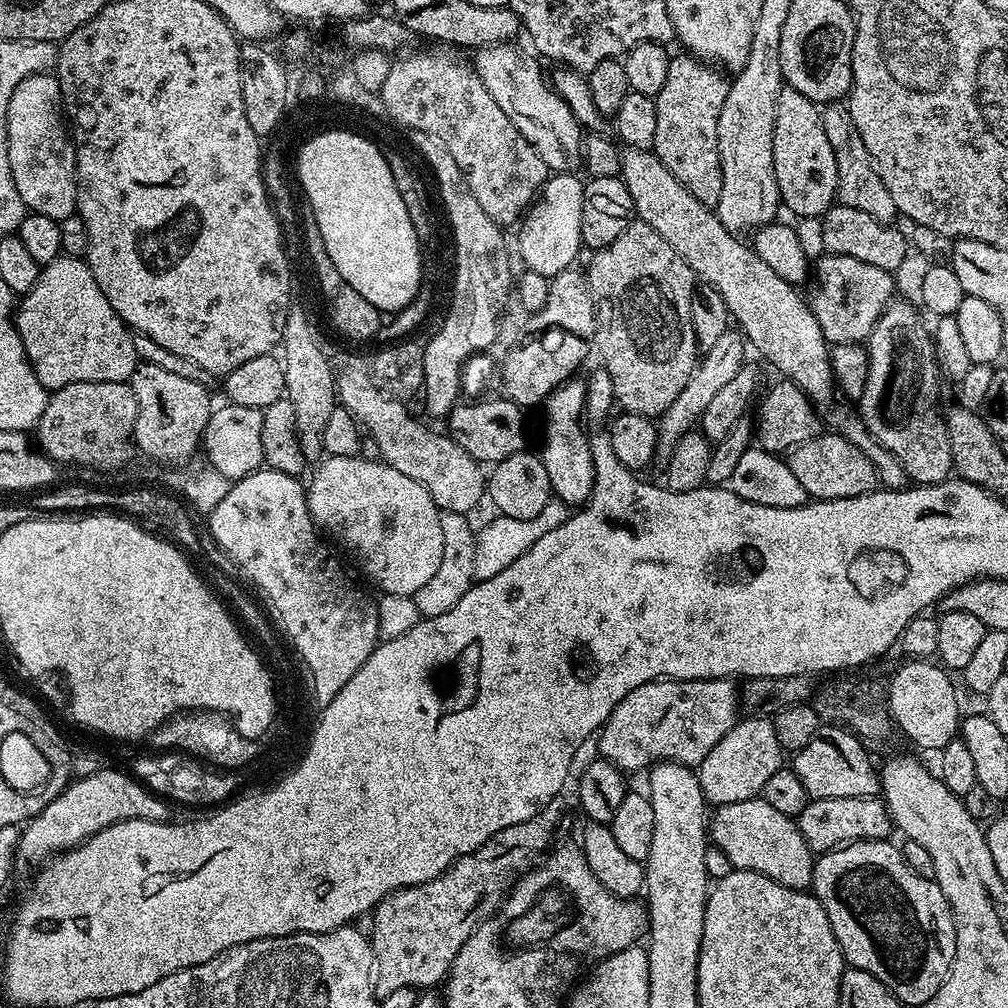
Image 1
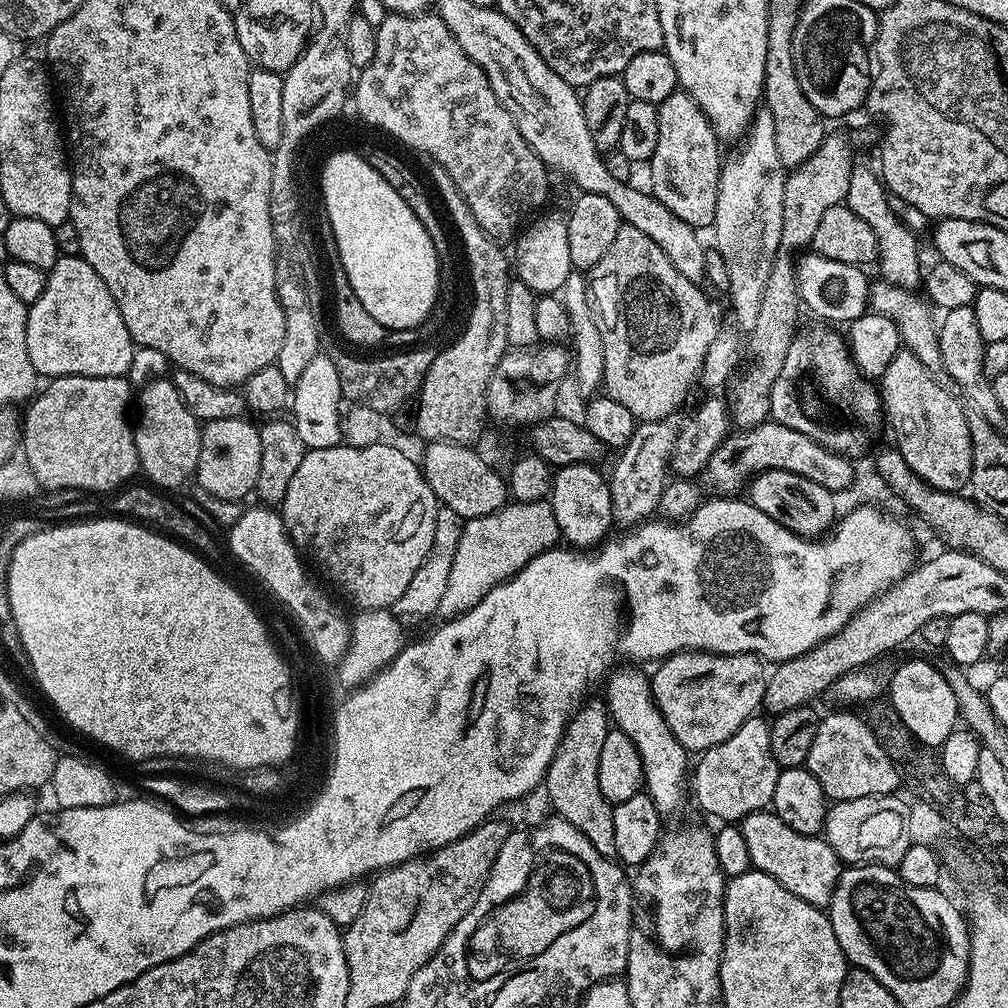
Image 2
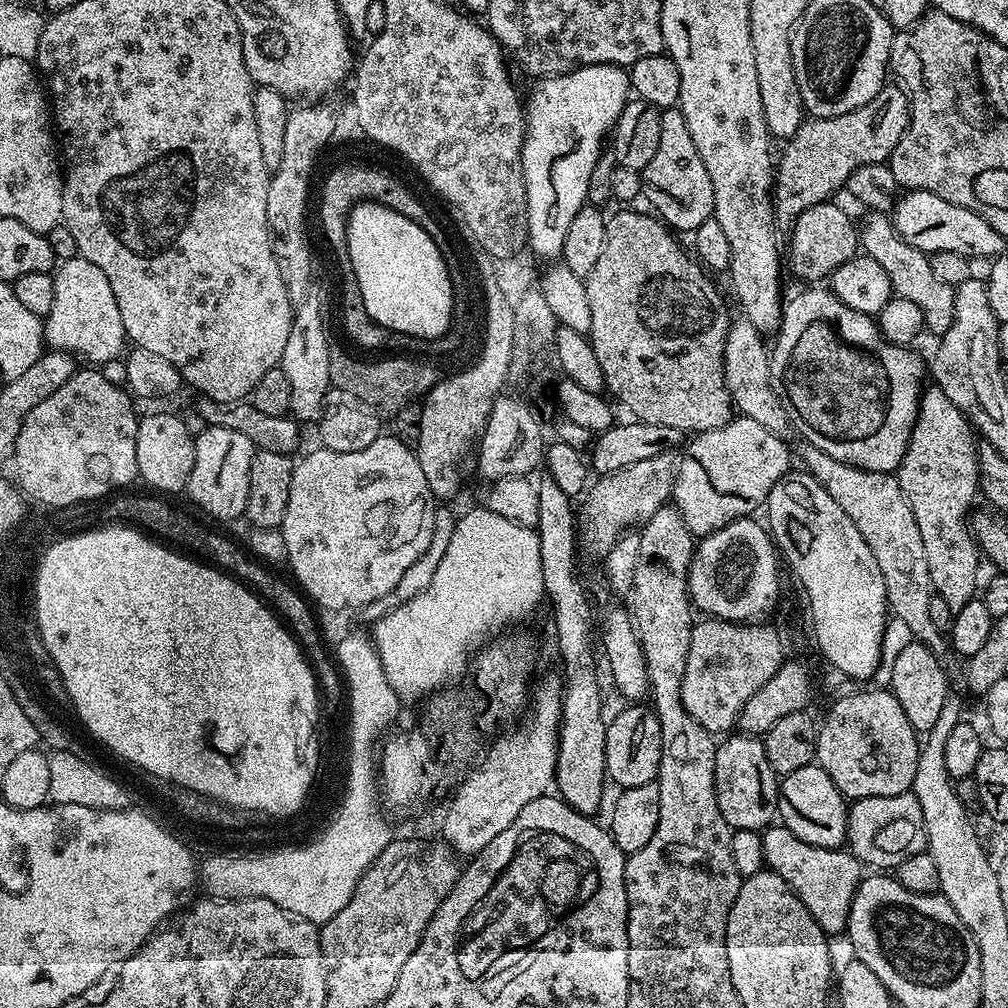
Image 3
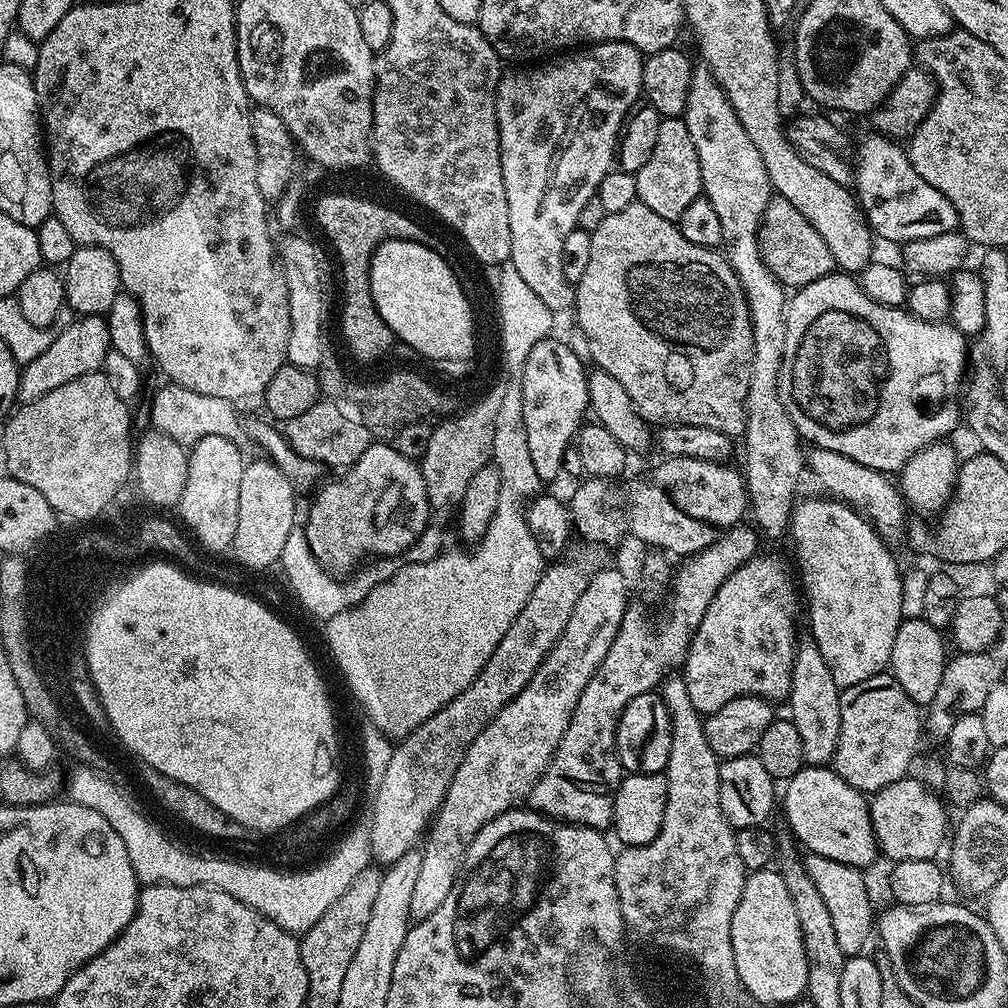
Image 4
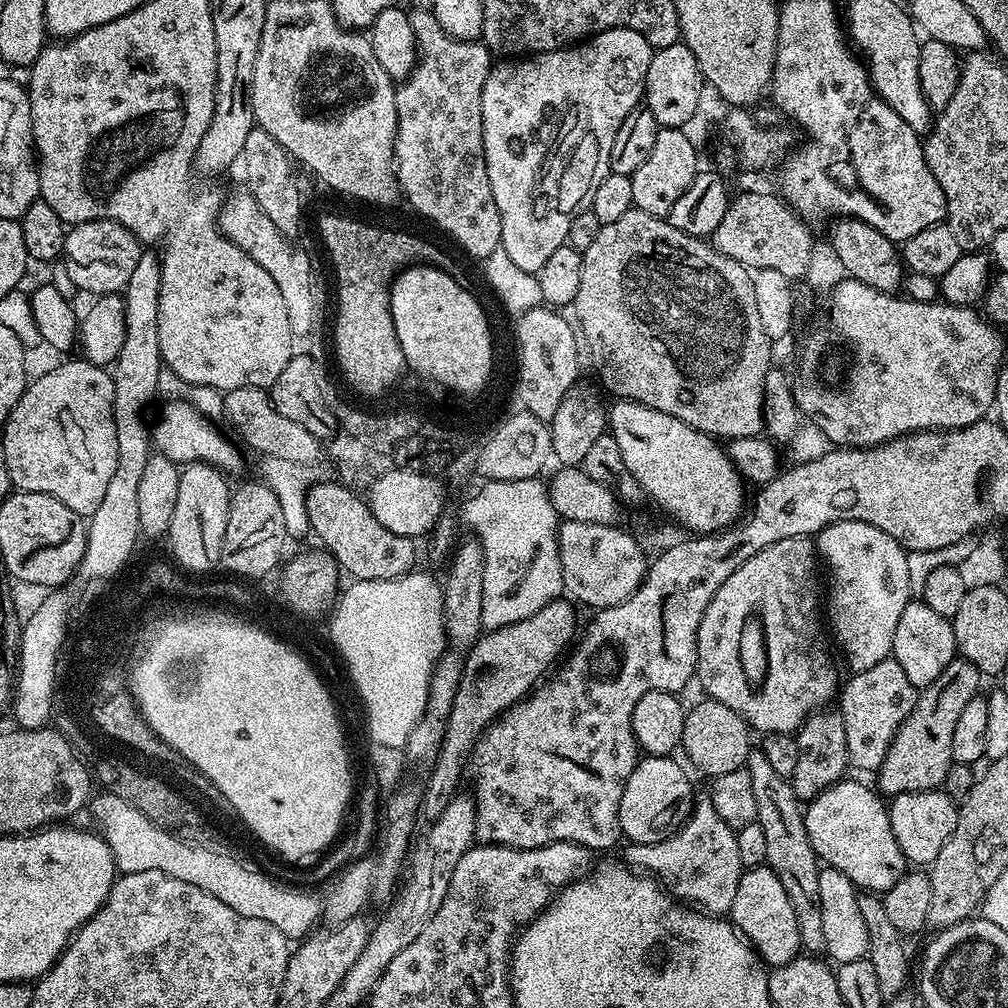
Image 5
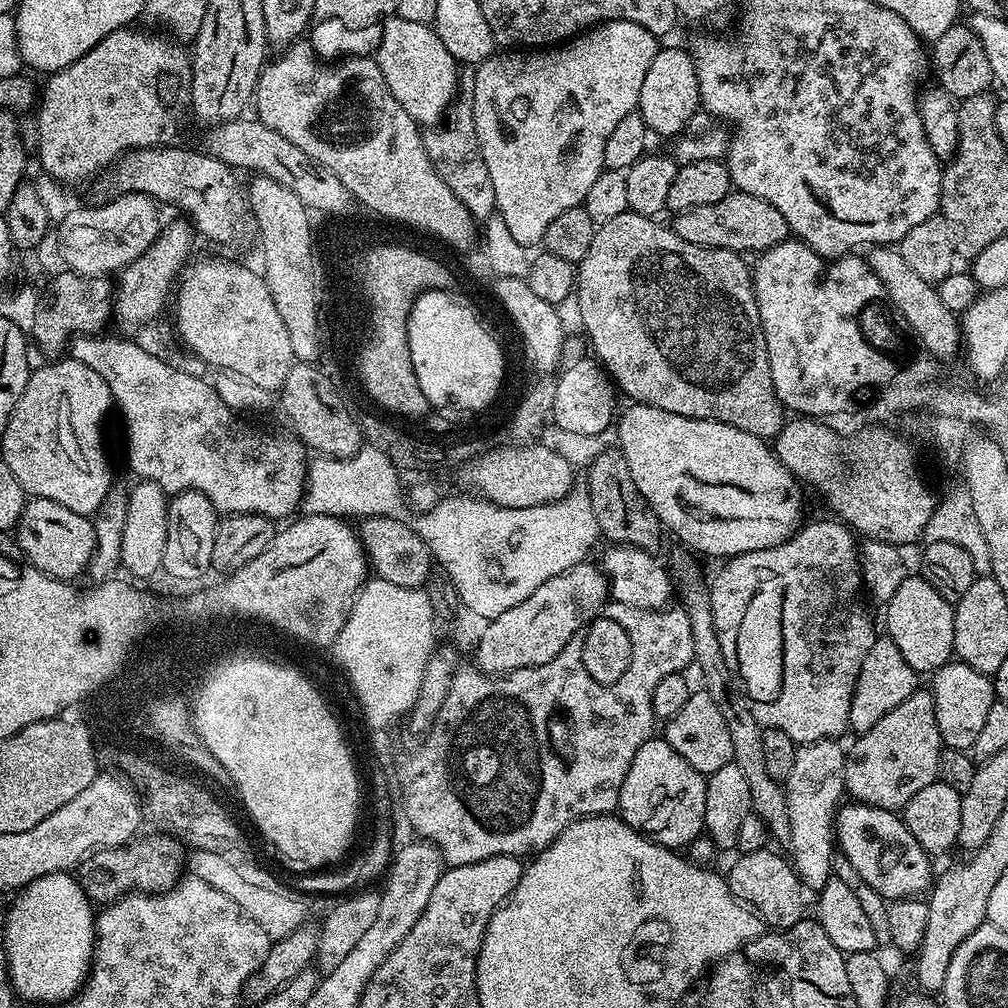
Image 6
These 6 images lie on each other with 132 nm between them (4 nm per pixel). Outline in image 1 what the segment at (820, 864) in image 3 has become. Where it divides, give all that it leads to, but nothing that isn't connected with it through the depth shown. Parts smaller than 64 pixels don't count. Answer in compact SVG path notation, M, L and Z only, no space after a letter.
M762 798L719 805L710 816L710 840L730 858L733 869L757 872L790 890L811 889L817 857L806 846L799 823Z

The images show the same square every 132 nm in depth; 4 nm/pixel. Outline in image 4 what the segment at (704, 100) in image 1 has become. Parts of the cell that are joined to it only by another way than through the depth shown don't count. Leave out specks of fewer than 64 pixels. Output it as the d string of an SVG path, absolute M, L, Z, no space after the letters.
M678 116L661 119L658 126L658 139L654 141L654 151L650 153L646 166L642 166L642 170L638 170L634 175L637 201L650 206L650 210L654 210L654 214L658 214L662 218L673 222L679 221L686 206L690 206L690 202L694 202L694 198L702 195L702 170L698 166L698 150L694 150L694 141L690 139L690 130L686 130L684 119Z

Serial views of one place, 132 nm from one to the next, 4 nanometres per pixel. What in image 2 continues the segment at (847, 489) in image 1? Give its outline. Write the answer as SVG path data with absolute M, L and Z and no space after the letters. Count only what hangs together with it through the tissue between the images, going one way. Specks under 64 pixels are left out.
M769 422L728 435L710 458L706 476L716 483L716 488L720 491L717 493L740 494L745 491L753 476L771 468L781 468L790 470L790 474L810 478L810 482L818 482L818 486L830 490L833 494L841 494L840 492L851 486L852 479L856 476L852 464L853 461L849 457L831 452L826 446L814 442L814 438L798 430L790 430L790 426Z

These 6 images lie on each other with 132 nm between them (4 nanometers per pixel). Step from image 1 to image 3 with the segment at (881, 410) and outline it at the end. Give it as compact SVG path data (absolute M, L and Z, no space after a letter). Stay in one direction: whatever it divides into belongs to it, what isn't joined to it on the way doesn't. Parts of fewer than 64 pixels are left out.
M928 387L923 389L920 397L920 409L912 427L908 449L898 469L898 479L904 497L910 502L910 510L914 510L914 522L918 522L918 531L922 533L922 546L926 549L926 566L930 566L930 578L935 595L940 596L942 602L946 602L946 606L950 606L950 610L955 614L977 595L978 585L981 583L982 553L972 537L970 527L972 503L975 502L976 496L978 500L980 492L980 463L976 457L978 440L972 425L960 413L958 406L954 406L954 402L950 402L950 398L946 398L946 394L942 394L940 388Z

